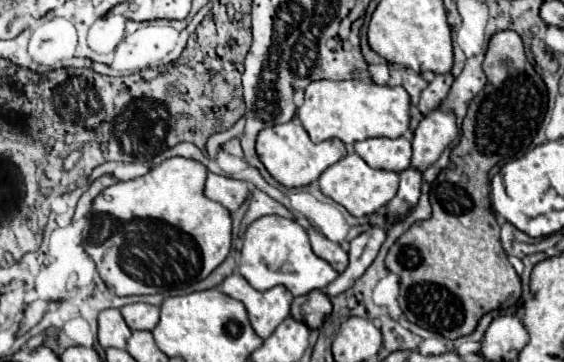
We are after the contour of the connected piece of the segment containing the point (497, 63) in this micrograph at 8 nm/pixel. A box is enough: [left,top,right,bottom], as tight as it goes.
[386,31,548,339]

